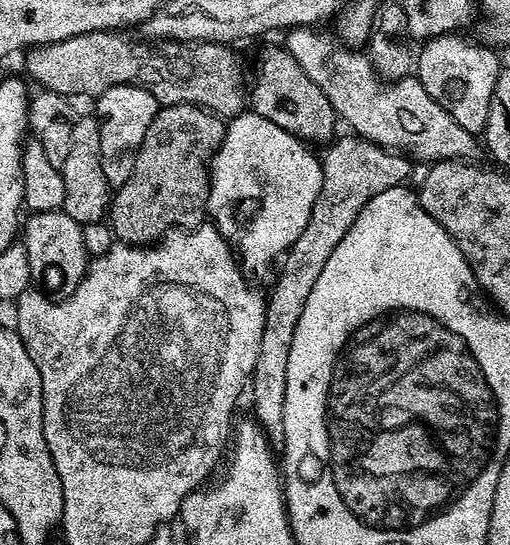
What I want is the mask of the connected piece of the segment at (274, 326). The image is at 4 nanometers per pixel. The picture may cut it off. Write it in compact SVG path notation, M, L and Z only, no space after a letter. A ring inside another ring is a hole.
M347 135L348 137L337 136L335 140L327 146L328 149L322 153L320 166L322 167L322 187L318 191L318 199L314 199L314 211L310 211L310 219L306 223L306 227L302 231L302 235L293 243L288 252L283 254L282 260L279 262L278 270L280 274L276 277L276 282L272 285L272 294L269 292L266 297L264 307L264 326L262 327L262 343L258 347L258 363L254 363L254 371L250 382L250 393L252 389L252 409L254 420L264 433L268 436L269 442L273 446L280 447L284 443L284 404L286 403L286 366L290 363L290 347L294 343L294 331L298 331L298 319L302 319L302 307L306 307L306 299L310 299L310 291L314 291L314 283L318 283L318 275L322 275L322 267L326 267L326 259L330 259L330 255L334 255L334 247L338 247L338 243L342 243L342 239L346 235L346 231L350 231L350 227L354 223L354 219L358 219L358 211L362 211L362 207L366 207L366 203L370 203L370 199L374 199L374 195L382 195L382 191L390 191L390 187L398 187L407 182L407 177L412 173L413 162L409 160L403 153L397 153L391 149L383 149L382 146L376 145L373 141L367 141L364 137L355 135Z

